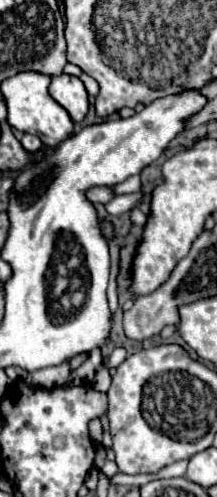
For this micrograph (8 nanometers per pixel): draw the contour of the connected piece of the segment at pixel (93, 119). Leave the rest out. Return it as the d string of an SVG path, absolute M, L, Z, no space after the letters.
M89 96L90 106L88 114L86 115L82 123L76 124L75 131L80 131L83 127L97 124L103 121L102 119L98 118L95 114L94 102L95 102L95 97Z

